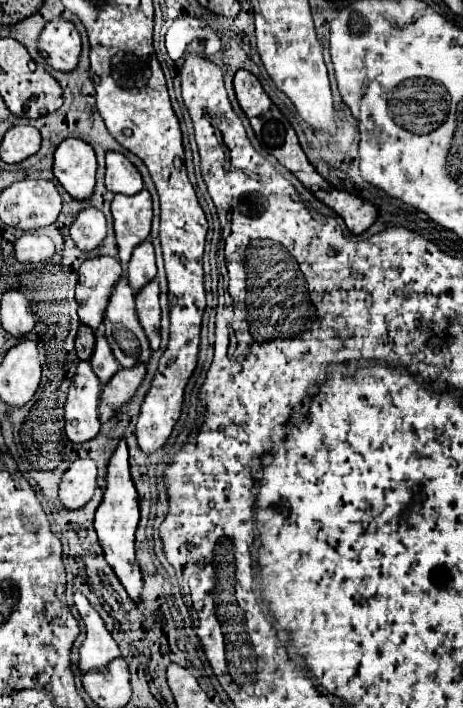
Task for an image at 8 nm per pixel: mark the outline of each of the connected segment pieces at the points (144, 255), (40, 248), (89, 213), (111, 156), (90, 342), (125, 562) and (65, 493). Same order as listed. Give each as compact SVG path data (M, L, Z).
M146 239L138 249L134 249L132 259L128 263L128 279L132 289L144 287L148 281L156 277L156 263L154 263L154 247Z
M24 233L14 243L14 257L20 263L42 263L54 255L54 243L40 233Z
M86 207L70 225L70 235L80 251L92 251L106 237L104 213L96 207Z
M118 151L106 153L106 187L112 193L136 195L142 191L142 175L138 169Z
M80 325L78 335L76 335L76 355L78 355L78 359L82 359L82 361L90 359L92 351L94 351L94 341L96 341L94 331L86 325Z
M120 439L116 451L112 453L110 461L108 461L108 473L106 473L106 489L104 489L104 499L96 511L96 519L94 519L94 527L98 533L98 541L100 547L104 549L104 557L108 561L108 565L114 569L114 573L118 575L120 583L124 585L124 589L128 591L128 595L140 603L138 595L142 591L142 573L140 567L136 563L136 555L134 555L134 533L140 521L140 509L138 509L138 493L134 489L134 483L130 479L130 467L128 467L128 449L126 449L126 441Z
M76 459L60 479L58 499L60 503L74 511L86 505L96 487L96 463L92 459Z

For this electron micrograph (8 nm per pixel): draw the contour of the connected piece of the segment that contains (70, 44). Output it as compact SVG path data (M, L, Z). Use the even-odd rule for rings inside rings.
M54 17L46 23L38 39L40 55L46 55L46 63L56 71L72 71L80 57L80 35L72 21Z

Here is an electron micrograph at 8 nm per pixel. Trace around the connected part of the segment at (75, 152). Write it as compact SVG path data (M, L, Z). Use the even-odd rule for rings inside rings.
M66 139L54 153L54 175L74 199L88 199L94 191L96 155L82 139Z

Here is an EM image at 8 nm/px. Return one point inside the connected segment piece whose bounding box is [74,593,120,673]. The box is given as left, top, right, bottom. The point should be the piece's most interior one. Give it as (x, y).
(98, 649)

